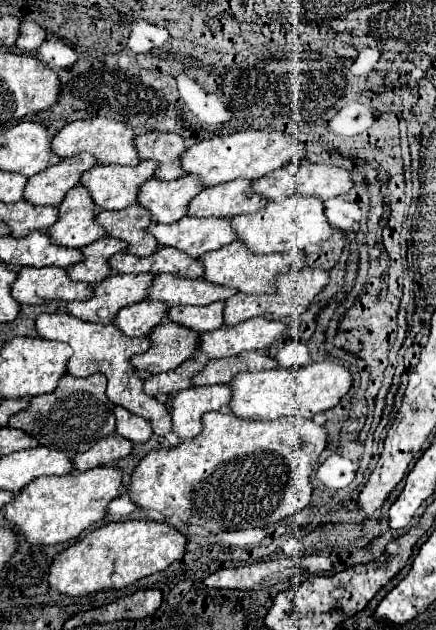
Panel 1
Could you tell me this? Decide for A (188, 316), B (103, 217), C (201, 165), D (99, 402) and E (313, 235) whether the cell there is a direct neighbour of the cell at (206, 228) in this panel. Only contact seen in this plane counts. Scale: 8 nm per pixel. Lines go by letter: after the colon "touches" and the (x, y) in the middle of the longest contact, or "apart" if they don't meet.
A: apart
B: touches (151, 235)
C: apart
D: apart
E: touches (232, 229)

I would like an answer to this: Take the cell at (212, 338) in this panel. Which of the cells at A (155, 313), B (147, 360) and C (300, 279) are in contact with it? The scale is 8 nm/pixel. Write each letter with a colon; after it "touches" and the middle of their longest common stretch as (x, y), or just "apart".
A: apart
B: touches (197, 343)
C: touches (251, 318)

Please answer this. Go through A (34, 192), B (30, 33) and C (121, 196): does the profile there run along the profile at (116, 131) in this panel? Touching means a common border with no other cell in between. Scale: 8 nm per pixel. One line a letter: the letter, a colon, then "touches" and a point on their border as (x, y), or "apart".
A: touches (80, 153)
B: apart
C: touches (118, 165)

